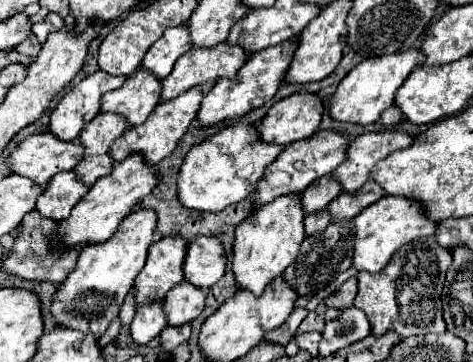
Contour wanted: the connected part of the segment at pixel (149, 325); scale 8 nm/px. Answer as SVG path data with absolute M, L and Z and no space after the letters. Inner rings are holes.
M162 302L144 304L132 322L132 338L136 344L148 344L152 338L156 338L168 324L168 318L164 314Z

